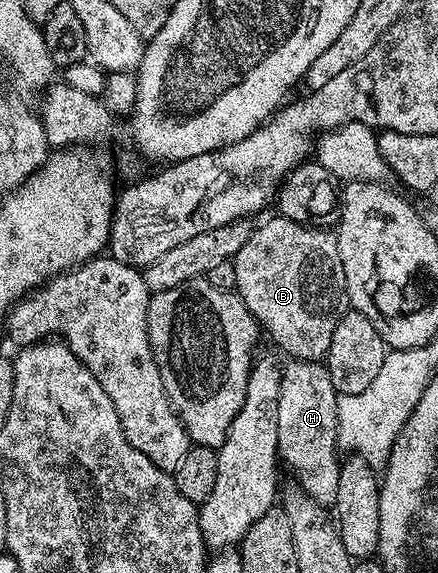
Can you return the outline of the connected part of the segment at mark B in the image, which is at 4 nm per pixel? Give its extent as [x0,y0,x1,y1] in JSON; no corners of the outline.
[231,217,349,363]

